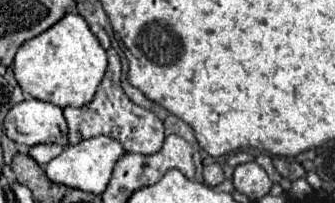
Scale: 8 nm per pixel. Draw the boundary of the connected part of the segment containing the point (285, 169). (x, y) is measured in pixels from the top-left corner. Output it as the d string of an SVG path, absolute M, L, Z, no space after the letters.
M273 157L275 169L289 181L295 181L299 177L305 177L305 169L295 161L295 159L285 159L285 157Z

